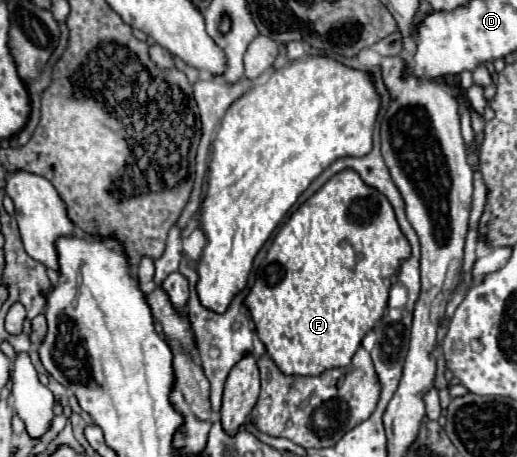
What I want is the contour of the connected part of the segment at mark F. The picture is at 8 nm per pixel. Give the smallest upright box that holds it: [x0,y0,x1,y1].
[244,170,408,376]

